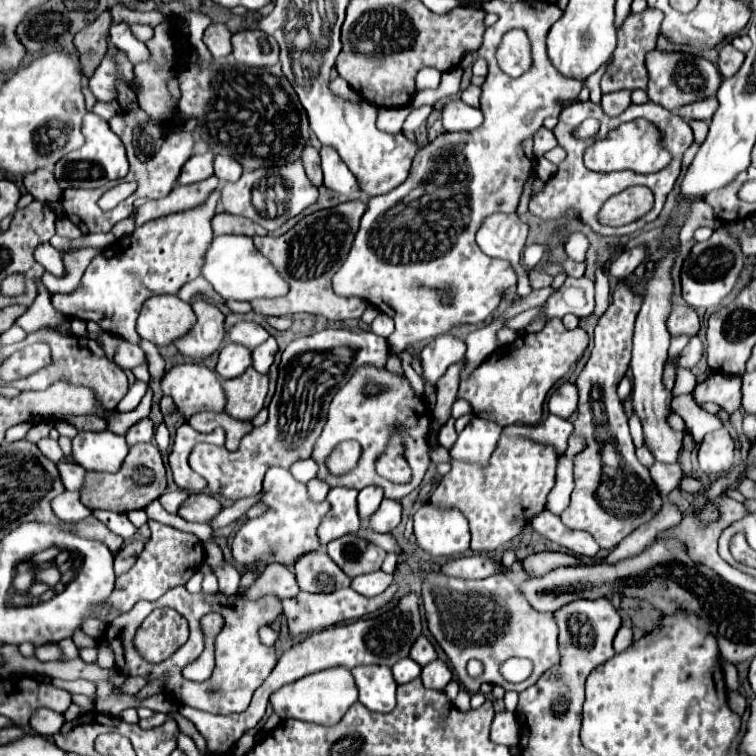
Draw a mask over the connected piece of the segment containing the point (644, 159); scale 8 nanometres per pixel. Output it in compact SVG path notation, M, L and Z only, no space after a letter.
M636 118L636 120L620 124L618 128L610 130L606 138L596 140L584 152L584 164L596 172L612 172L612 170L630 168L630 170L636 170L638 174L650 174L668 166L668 162L670 162L670 152L662 146L660 130L652 126L652 122L648 122L646 118Z

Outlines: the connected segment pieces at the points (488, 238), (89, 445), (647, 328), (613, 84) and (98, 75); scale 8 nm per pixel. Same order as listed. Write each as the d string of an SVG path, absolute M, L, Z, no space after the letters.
M490 214L484 218L476 242L480 250L494 258L510 260L518 272L518 296L526 296L530 292L526 270L520 266L520 254L524 250L528 236L528 226L518 218L518 214Z
M110 430L78 432L72 440L72 456L84 470L118 472L126 454L126 438Z
M678 236L672 242L672 250L666 252L666 256L660 260L660 266L654 274L654 278L648 282L646 296L642 310L636 318L636 330L634 330L634 350L632 350L632 376L634 376L634 390L632 390L632 400L634 400L634 412L638 414L642 428L644 428L644 444L652 452L656 462L664 464L674 464L678 462L678 452L682 448L682 432L674 432L668 426L668 416L670 416L670 400L672 394L664 388L662 384L662 368L668 360L668 346L670 346L670 334L666 330L666 316L670 310L670 294L672 294L672 280L670 280L670 266L674 262L674 250L678 248Z
M646 8L640 14L630 12L628 18L622 22L622 26L618 28L618 46L612 54L612 60L606 66L606 72L602 76L602 92L618 92L618 90L636 90L642 88L646 90L646 82L648 82L648 70L644 66L644 58L648 54L648 50L656 48L656 38L660 34L660 24L662 24L662 14L656 8Z
M108 46L108 52L104 54L100 66L94 70L90 78L90 90L100 102L112 102L116 100L118 80L126 82L132 88L134 82L132 62L126 58L126 54L120 48Z

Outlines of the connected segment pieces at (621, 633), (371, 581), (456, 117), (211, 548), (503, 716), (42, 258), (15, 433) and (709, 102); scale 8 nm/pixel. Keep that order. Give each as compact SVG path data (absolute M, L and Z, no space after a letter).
M622 626L622 628L618 630L616 638L614 638L614 650L616 650L616 652L622 652L622 650L626 650L630 644L632 644L632 630L626 628L626 626Z
M382 570L372 572L372 574L364 574L364 576L358 576L352 580L352 588L368 598L382 594L390 584L392 584L392 576Z
M454 98L444 104L442 108L442 126L446 132L460 132L460 130L474 130L482 124L480 108L472 108L460 98Z
M210 540L210 542L206 542L204 544L204 548L206 548L206 564L208 566L216 566L216 564L220 564L222 562L222 552L220 552L220 548L218 548L218 544L216 544L216 540Z
M502 710L502 712L496 712L494 716L494 722L492 722L492 742L496 744L504 744L504 746L516 746L518 744L518 722L516 722L516 716L514 712L508 712L508 710Z
M44 242L40 244L36 250L34 250L34 258L36 262L40 262L48 272L54 274L56 277L62 277L65 268L62 264L62 254L50 244L50 242Z
M22 422L18 426L12 426L8 432L6 432L6 442L16 442L16 440L22 440L26 436L26 432L30 430L30 422Z
M712 96L712 98L704 98L700 102L692 102L692 104L684 106L684 108L680 108L678 112L680 112L682 118L688 118L688 120L692 120L692 118L710 120L714 116L716 108L718 108L718 100Z

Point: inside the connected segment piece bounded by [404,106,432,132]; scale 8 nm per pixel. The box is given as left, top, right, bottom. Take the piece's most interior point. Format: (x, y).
(418, 115)

